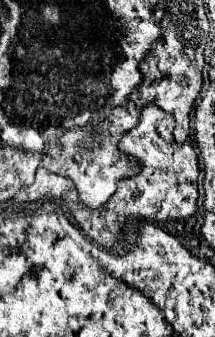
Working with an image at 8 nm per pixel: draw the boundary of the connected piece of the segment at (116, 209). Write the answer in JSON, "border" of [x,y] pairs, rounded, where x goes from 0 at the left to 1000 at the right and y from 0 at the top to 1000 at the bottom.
{"border":[[[684,312],[656,329],[656,353],[647,365],[591,389],[563,418],[553,418],[553,442],[591,460],[637,466],[665,484],[665,501],[647,519],[600,525],[581,537],[544,543],[544,567],[535,579],[470,614],[451,620],[414,620],[377,602],[377,591],[358,585],[358,561],[340,549],[340,537],[247,519],[228,513],[228,531],[209,531],[209,543],[228,549],[228,573],[200,591],[265,591],[293,596],[302,620],[330,626],[349,662],[460,727],[516,739],[535,727],[535,715],[563,697],[563,680],[581,668],[600,668],[600,650],[721,650],[721,656],[777,656],[777,650],[870,650],[907,632],[916,608],[916,549],[898,537],[916,537],[926,519],[926,490],[916,490],[916,460],[888,436],[879,418],[860,418],[851,430],[823,430],[805,412],[805,347],[767,329],[749,329],[730,312]]]}

